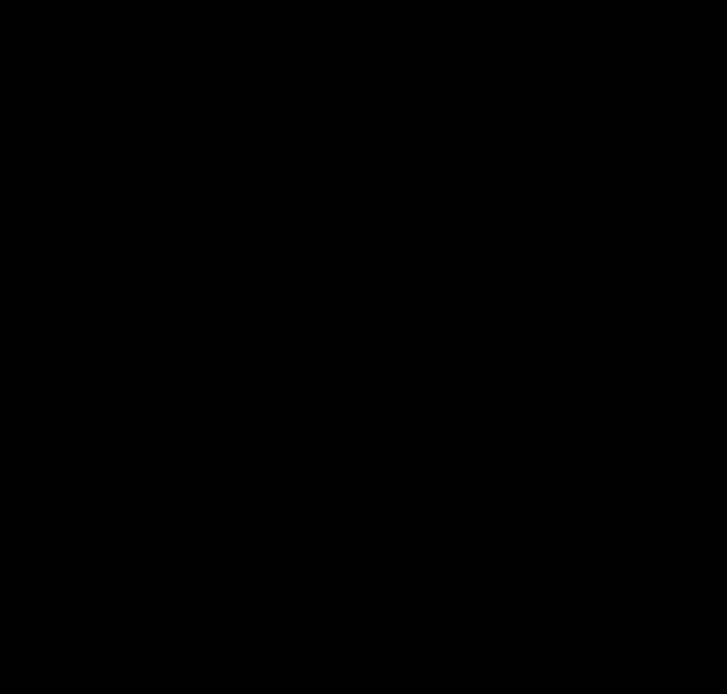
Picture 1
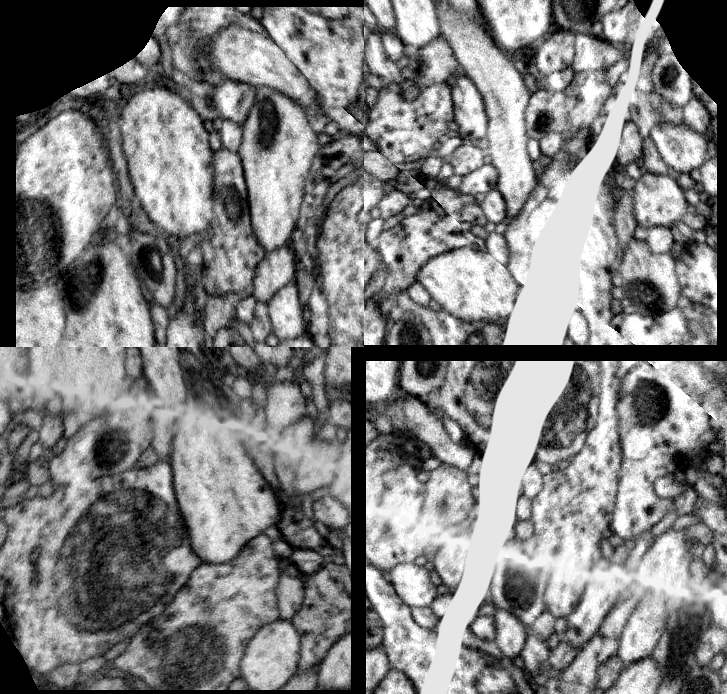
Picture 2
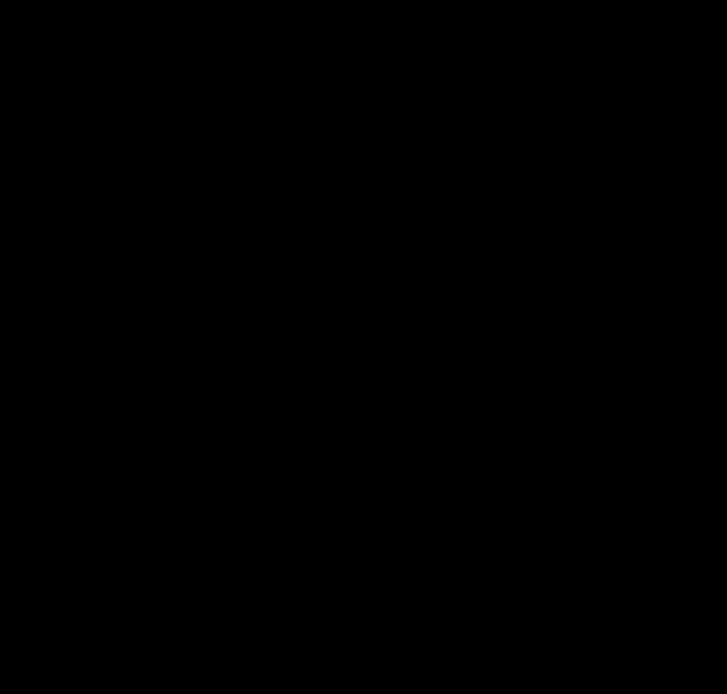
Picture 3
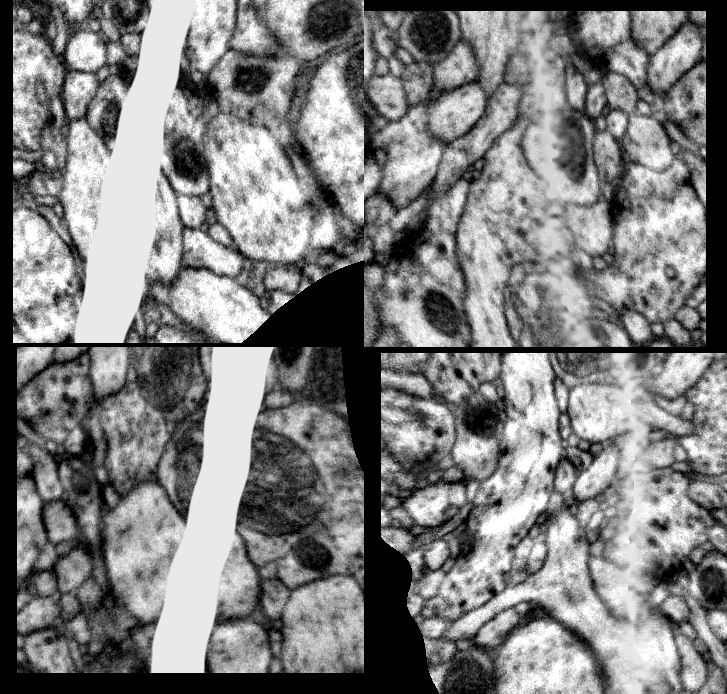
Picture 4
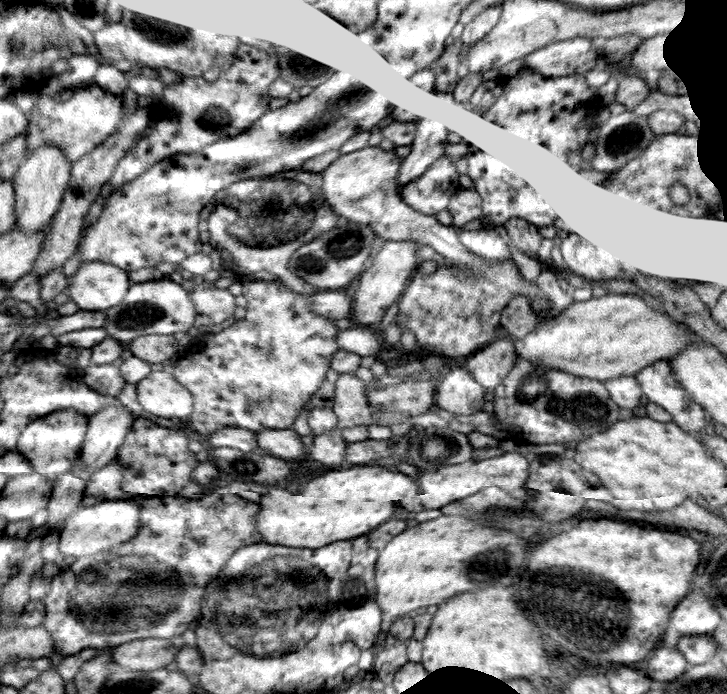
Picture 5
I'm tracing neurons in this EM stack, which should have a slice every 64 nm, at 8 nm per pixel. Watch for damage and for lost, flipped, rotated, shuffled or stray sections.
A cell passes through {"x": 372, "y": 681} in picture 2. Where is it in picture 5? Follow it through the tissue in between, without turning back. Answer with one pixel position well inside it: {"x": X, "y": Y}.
{"x": 106, "y": 427}

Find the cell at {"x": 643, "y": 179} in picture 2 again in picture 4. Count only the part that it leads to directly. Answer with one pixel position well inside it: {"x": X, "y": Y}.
{"x": 435, "y": 505}

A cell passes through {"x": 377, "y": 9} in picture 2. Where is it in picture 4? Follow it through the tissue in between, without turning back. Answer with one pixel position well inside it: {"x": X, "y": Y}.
{"x": 694, "y": 670}

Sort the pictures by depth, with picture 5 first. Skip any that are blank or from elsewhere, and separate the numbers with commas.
5, 4, 2

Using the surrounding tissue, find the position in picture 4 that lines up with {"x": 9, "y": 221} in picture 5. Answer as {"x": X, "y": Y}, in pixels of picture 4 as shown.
{"x": 463, "y": 81}

